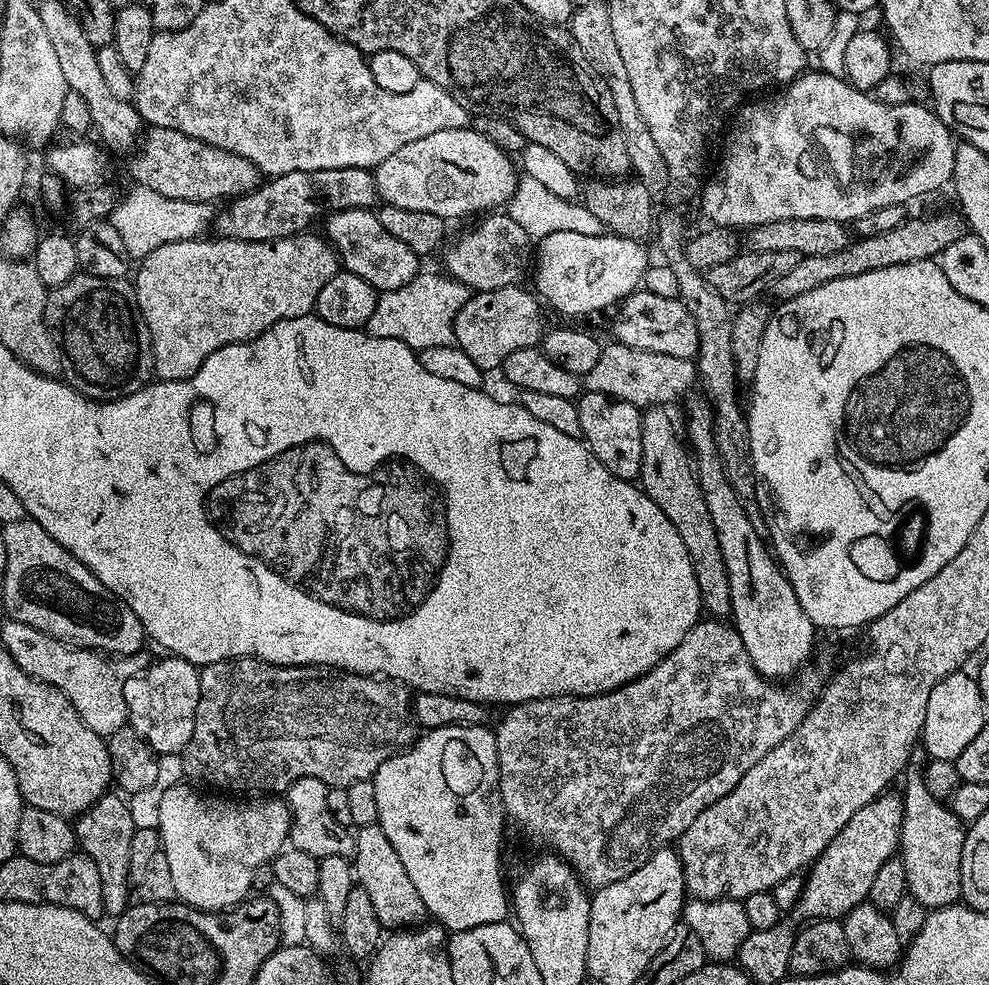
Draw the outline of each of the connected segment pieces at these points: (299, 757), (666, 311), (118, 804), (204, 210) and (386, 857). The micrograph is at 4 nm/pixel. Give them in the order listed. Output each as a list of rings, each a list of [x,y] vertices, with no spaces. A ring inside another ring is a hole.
[[[242,656],[235,660],[223,660],[203,665],[200,668],[200,697],[194,718],[194,734],[182,753],[184,775],[197,785],[209,784],[212,787],[209,789],[223,790],[228,794],[280,794],[300,778],[318,778],[318,782],[328,785],[329,788],[349,788],[354,782],[371,780],[378,766],[382,766],[382,762],[389,760],[401,749],[416,743],[418,725],[416,717],[412,715],[412,697],[413,693],[408,685],[395,680],[382,676],[364,676],[361,672],[346,672],[318,664],[282,666],[265,660],[257,660],[254,656]]]
[[[643,290],[632,292],[619,302],[612,320],[611,339],[617,344],[634,346],[658,354],[674,354],[674,358],[695,361],[699,354],[698,326],[679,298],[661,298]]]
[[[105,794],[98,797],[90,807],[75,817],[76,843],[79,851],[98,866],[102,874],[102,906],[109,917],[115,918],[128,909],[130,903],[130,842],[136,833],[134,818],[130,818],[128,800],[123,795]]]
[[[132,186],[128,193],[121,195],[112,209],[110,221],[118,235],[122,238],[129,257],[143,258],[150,250],[158,250],[158,246],[166,246],[166,242],[194,240],[201,235],[204,227],[214,220],[212,204],[198,202],[182,202],[174,198],[162,198],[162,194],[154,194],[154,190],[146,190]]]
[[[379,823],[361,824],[355,829],[354,835],[354,880],[359,888],[366,890],[366,895],[378,914],[381,929],[403,930],[425,923],[426,913],[422,898],[418,898],[418,890],[414,890],[414,882],[410,882],[406,866],[402,866],[390,838],[386,838],[386,830],[382,830]]]

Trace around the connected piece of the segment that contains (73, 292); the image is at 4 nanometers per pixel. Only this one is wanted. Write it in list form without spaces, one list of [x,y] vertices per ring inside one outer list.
[[[85,274],[72,276],[70,282],[49,291],[44,321],[58,346],[64,383],[86,398],[101,402],[126,398],[153,379],[150,330],[140,313],[135,287],[127,279],[111,280]]]

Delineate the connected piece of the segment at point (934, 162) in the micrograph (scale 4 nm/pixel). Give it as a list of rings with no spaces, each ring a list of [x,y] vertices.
[[[811,70],[805,71],[803,74],[797,76],[796,79],[793,80],[791,84],[787,85],[787,87],[785,87],[781,92],[784,93],[782,93],[776,101],[760,100],[764,98],[756,98],[751,102],[745,103],[743,107],[735,113],[734,121],[736,120],[736,125],[734,125],[732,129],[730,129],[731,127],[727,129],[727,132],[729,131],[728,145],[724,148],[724,157],[721,158],[720,165],[716,168],[716,173],[714,173],[712,177],[710,177],[711,175],[707,177],[707,180],[709,179],[708,185],[706,185],[706,180],[706,183],[703,185],[703,188],[705,187],[704,193],[700,196],[700,208],[704,211],[704,216],[708,219],[708,222],[711,222],[713,225],[731,226],[733,229],[740,230],[740,227],[742,227],[743,224],[745,224],[745,226],[751,226],[753,224],[761,224],[767,220],[777,220],[778,218],[830,218],[831,220],[839,220],[841,222],[853,222],[862,218],[864,215],[868,215],[871,212],[878,210],[880,207],[894,206],[895,204],[907,205],[909,203],[908,200],[916,200],[919,196],[926,195],[927,192],[936,192],[943,186],[943,184],[945,187],[945,185],[951,181],[952,171],[954,170],[954,154],[956,153],[957,141],[954,139],[952,129],[945,126],[945,124],[936,117],[935,111],[933,111],[931,107],[925,106],[925,108],[923,108],[922,105],[915,104],[915,102],[899,104],[898,106],[886,106],[882,102],[878,102],[875,95],[867,92],[860,92],[858,89],[853,88],[852,85],[848,83],[847,79],[839,76],[831,76],[830,73],[819,70],[813,70],[813,72],[811,72]]]

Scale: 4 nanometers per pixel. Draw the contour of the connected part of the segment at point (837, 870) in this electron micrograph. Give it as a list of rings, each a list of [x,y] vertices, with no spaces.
[[[881,794],[871,800],[822,850],[822,854],[807,871],[804,889],[800,895],[798,912],[814,920],[840,920],[850,910],[865,903],[870,885],[882,867],[882,862],[893,859],[900,846],[900,831],[904,817],[904,801],[899,795]]]

